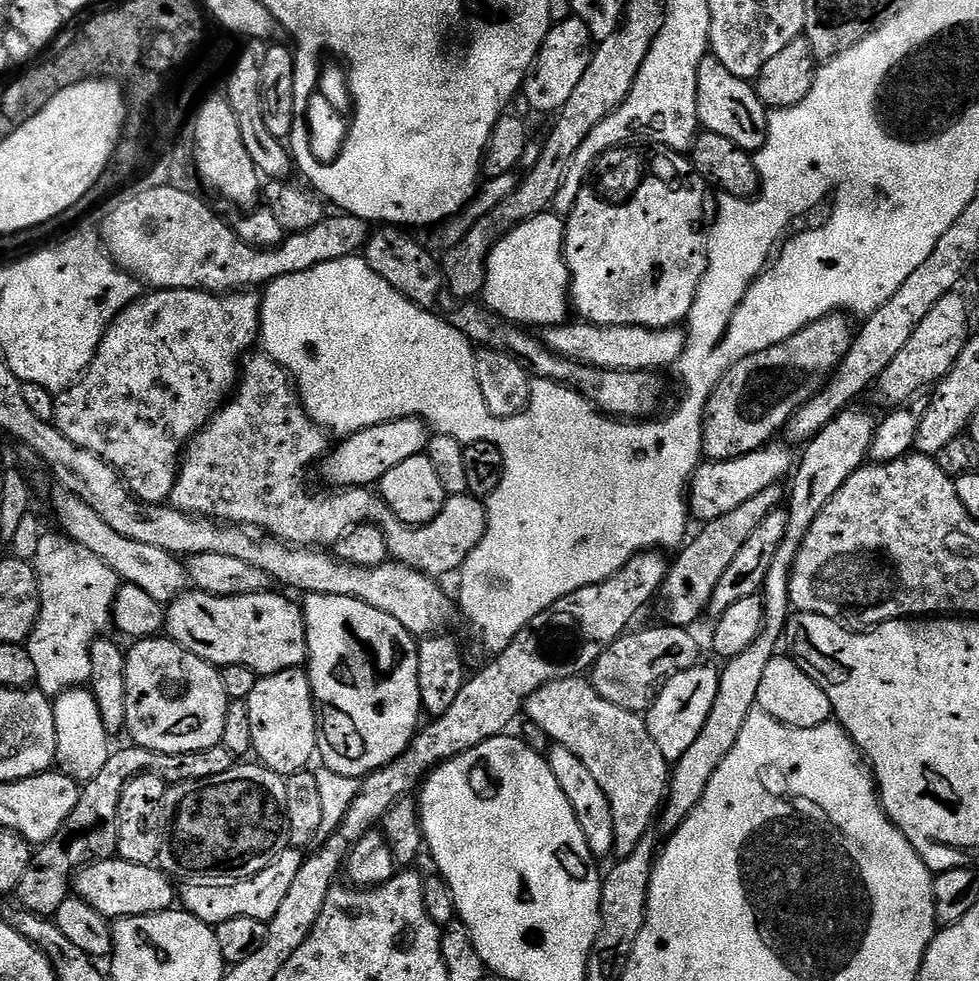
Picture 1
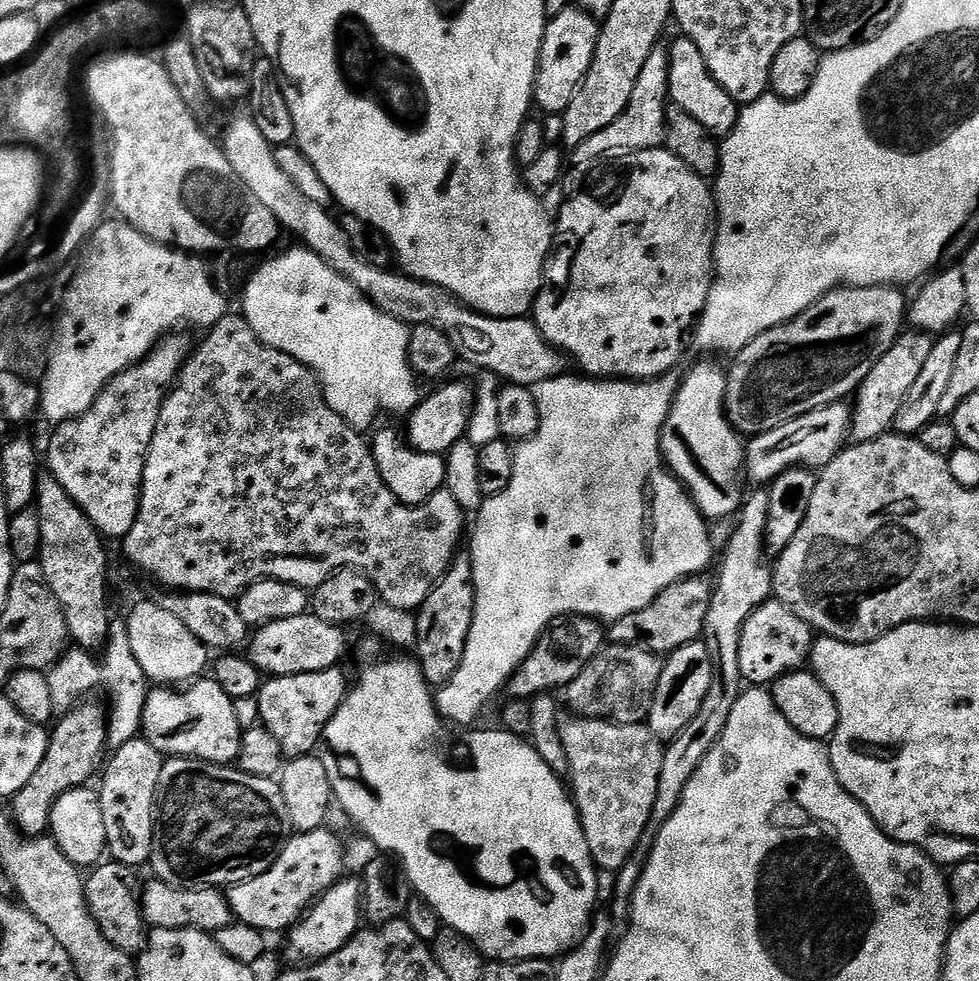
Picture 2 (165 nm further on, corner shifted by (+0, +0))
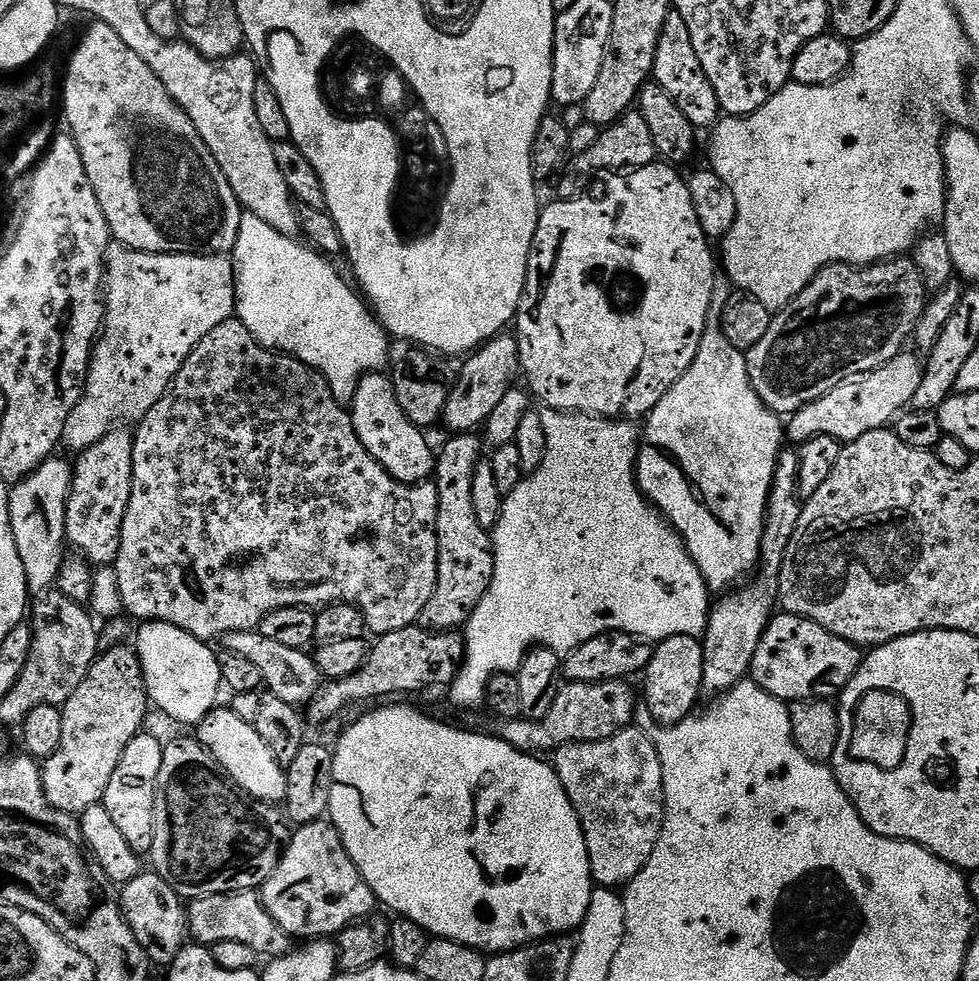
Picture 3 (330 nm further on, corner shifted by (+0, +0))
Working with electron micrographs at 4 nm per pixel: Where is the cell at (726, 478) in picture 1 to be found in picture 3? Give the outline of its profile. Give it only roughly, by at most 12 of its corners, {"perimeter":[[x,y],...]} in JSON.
{"perimeter":[[915,351],[791,413],[793,445],[888,428],[911,405]]}

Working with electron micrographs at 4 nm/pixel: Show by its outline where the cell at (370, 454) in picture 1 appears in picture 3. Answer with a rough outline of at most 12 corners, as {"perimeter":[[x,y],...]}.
{"perimeter":[[515,335],[481,344],[459,365],[443,427],[476,430],[520,372]]}

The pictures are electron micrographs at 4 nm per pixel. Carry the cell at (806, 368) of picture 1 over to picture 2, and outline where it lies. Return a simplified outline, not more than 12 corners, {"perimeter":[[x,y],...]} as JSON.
{"perimeter":[[841,286],[727,369],[766,434],[851,397],[906,328],[899,287]]}

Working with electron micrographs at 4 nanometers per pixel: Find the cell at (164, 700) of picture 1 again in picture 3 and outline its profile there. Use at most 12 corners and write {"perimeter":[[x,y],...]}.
{"perimeter":[[231,707],[202,718],[195,739],[256,800],[286,798],[288,774]]}

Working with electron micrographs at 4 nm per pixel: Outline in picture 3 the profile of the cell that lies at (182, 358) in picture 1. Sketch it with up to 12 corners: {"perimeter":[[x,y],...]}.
{"perimeter":[[117,426],[75,457],[67,543],[118,558],[134,436]]}

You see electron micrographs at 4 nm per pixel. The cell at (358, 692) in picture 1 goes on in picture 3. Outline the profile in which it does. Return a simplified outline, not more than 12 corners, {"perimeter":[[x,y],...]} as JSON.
{"perimeter":[[404,702],[328,816],[429,937],[515,952],[594,889],[555,767]]}

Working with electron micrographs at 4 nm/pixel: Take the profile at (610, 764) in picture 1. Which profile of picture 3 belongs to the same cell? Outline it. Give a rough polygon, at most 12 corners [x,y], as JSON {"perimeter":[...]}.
{"perimeter":[[629,726],[556,749],[593,881],[615,890],[662,834],[662,762]]}

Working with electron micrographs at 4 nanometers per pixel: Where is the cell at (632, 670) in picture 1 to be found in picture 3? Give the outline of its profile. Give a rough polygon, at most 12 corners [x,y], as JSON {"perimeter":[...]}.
{"perimeter":[[627,679],[561,683],[541,720],[500,720],[529,754],[610,738],[635,721]]}

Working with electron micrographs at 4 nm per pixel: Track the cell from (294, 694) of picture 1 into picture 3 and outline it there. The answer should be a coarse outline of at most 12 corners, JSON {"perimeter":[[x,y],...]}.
{"perimeter":[[419,626],[371,645],[360,671],[328,680],[306,705],[332,720],[359,700],[451,685],[459,631]]}

